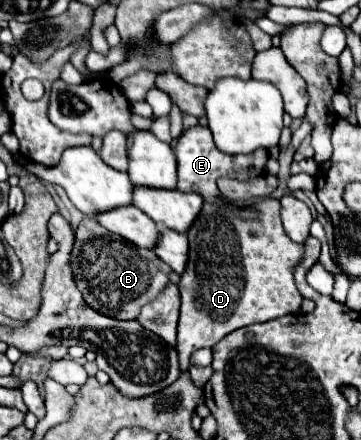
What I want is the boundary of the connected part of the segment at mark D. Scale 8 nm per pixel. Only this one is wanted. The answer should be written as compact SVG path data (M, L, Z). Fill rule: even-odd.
M262 199L256 201L254 205L256 217L254 219L244 219L224 205L212 205L204 203L196 223L192 223L192 229L188 229L186 237L190 243L188 249L188 265L184 273L180 275L180 319L178 319L178 341L176 341L176 351L178 351L178 363L180 371L186 373L190 365L190 355L196 349L212 347L216 345L222 337L228 333L248 327L252 323L264 323L272 321L290 313L298 313L302 295L298 293L294 285L294 275L292 267L300 263L304 255L304 247L300 243L294 243L280 221L280 201L278 199Z

